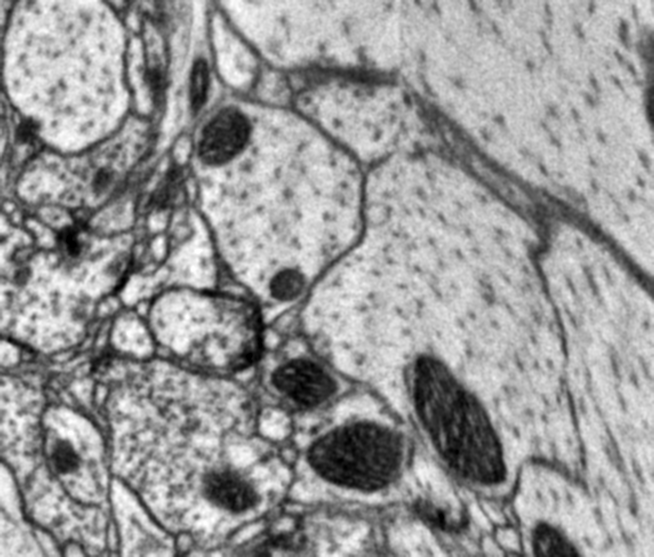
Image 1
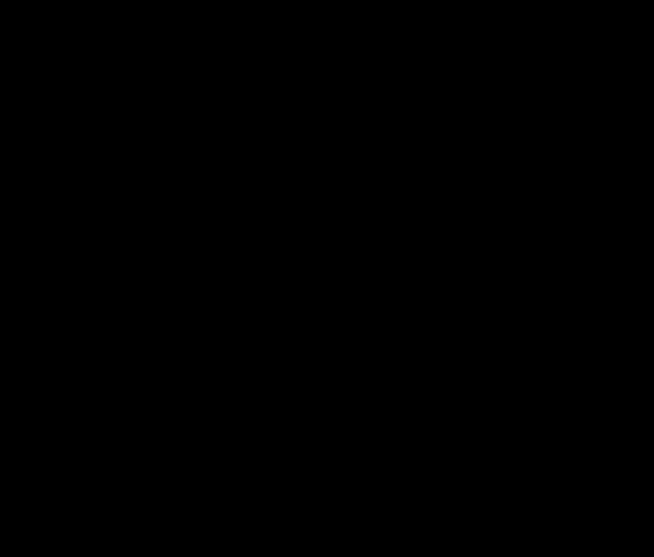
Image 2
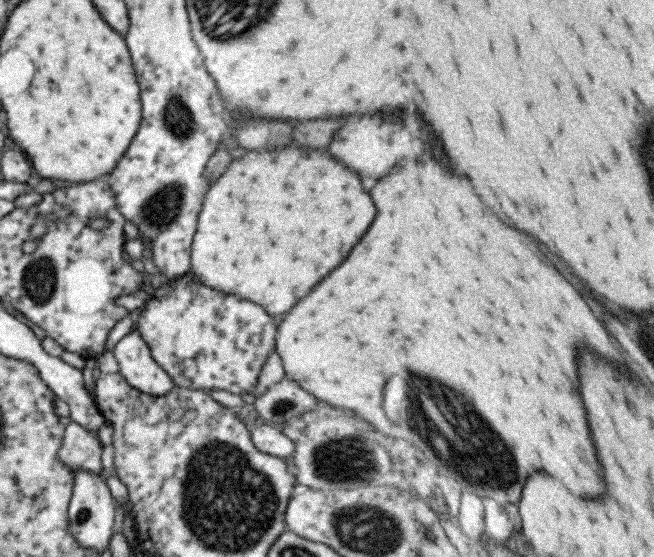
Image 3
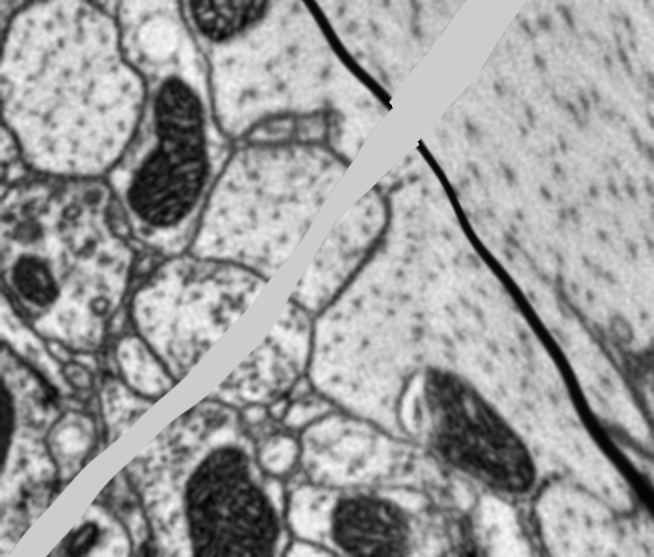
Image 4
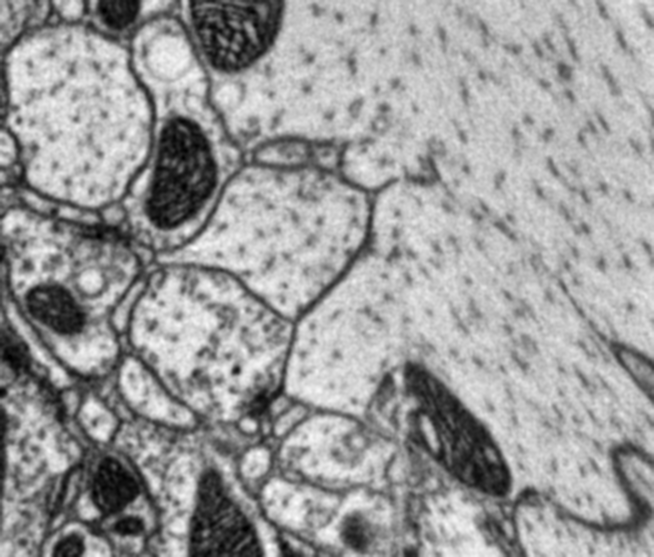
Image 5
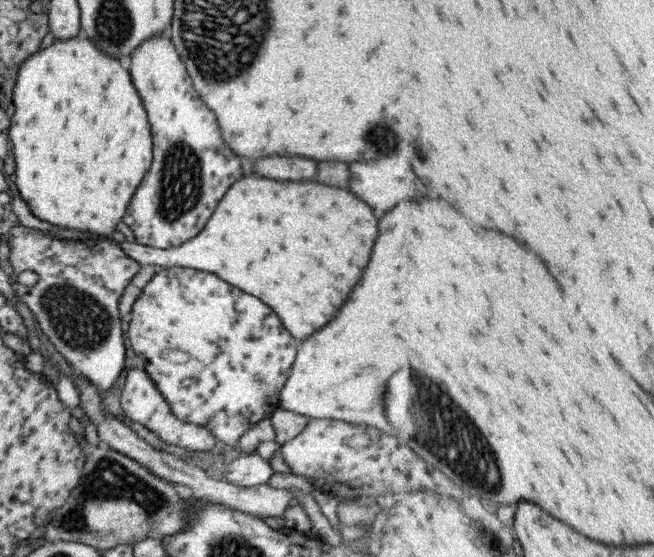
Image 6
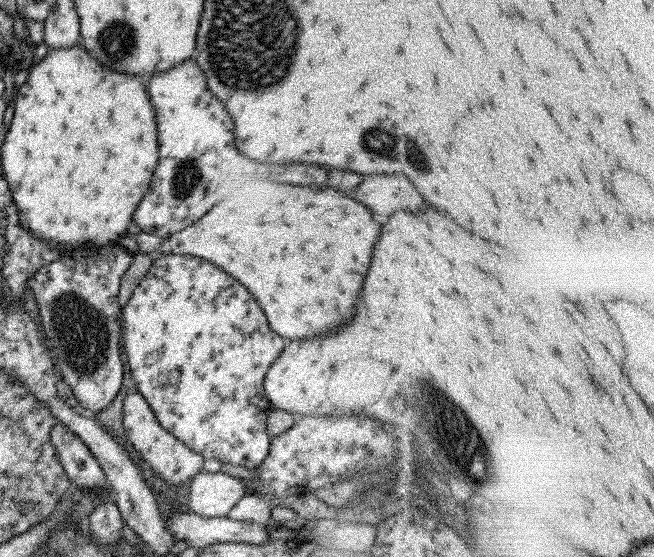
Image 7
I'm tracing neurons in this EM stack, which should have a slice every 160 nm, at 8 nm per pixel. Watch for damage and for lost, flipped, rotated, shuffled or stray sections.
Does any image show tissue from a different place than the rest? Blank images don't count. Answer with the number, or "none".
none

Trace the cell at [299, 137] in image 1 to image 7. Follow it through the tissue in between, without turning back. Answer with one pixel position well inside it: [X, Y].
[300, 251]

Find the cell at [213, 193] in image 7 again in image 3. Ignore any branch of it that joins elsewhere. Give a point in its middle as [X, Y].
[160, 182]

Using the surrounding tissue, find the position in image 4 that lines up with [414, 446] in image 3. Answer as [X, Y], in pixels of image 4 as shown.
[430, 448]

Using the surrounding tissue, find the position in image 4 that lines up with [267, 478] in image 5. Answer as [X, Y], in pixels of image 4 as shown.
[278, 481]

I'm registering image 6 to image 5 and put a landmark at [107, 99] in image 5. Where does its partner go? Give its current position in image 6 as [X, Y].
[106, 105]

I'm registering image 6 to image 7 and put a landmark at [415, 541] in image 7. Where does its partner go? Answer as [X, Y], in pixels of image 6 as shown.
[413, 536]

